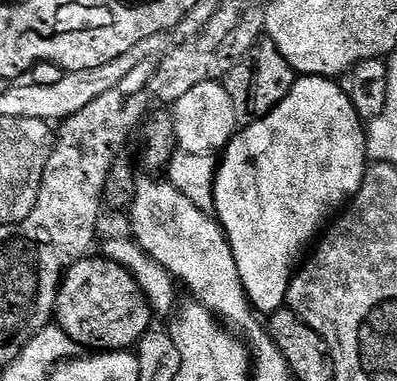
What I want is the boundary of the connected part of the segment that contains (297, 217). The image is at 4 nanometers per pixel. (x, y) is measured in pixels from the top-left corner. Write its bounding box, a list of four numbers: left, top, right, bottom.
[213,76,367,315]

